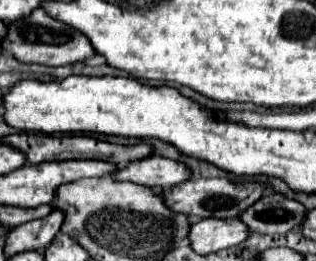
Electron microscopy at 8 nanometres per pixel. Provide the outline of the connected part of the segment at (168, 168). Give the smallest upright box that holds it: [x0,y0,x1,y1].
[111,155,189,191]

